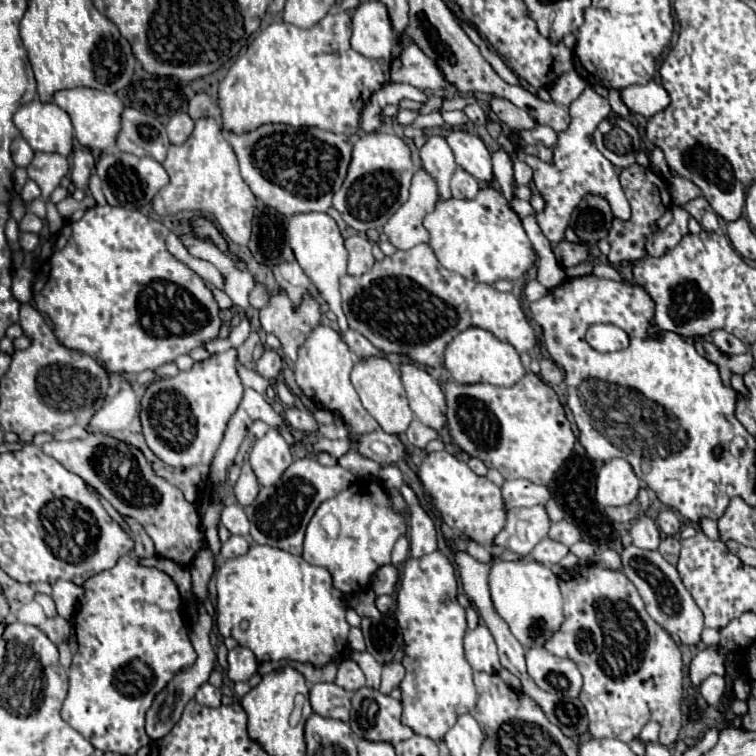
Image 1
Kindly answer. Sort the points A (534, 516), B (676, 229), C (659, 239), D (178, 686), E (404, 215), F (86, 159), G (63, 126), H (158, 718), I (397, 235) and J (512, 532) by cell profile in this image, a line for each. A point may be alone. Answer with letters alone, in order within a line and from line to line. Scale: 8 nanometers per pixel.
A J
B C
D H
E I
F
G

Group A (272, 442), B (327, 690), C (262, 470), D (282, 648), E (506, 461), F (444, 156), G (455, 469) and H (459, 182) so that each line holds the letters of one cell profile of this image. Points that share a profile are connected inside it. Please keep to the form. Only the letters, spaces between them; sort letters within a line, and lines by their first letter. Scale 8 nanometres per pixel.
A C
B
D
E
F
G
H

